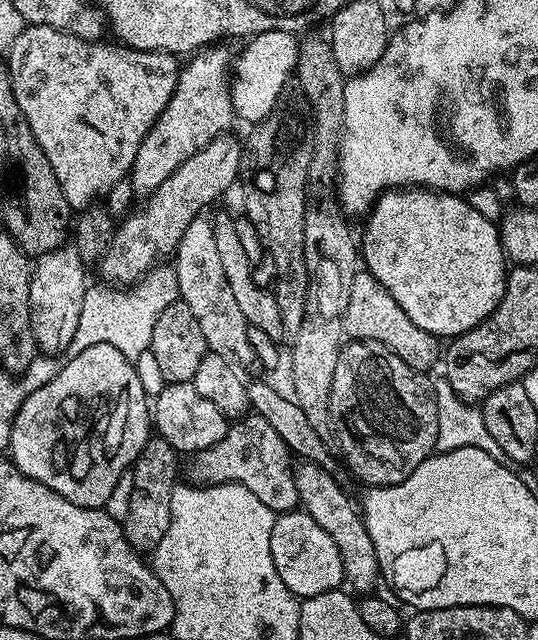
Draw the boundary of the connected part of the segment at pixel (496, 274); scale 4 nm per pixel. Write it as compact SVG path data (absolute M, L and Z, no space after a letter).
M397 188L377 198L366 221L364 242L362 238L363 265L367 273L373 274L378 284L398 300L398 308L402 308L418 328L426 328L426 332L441 340L451 340L489 318L494 308L498 308L509 271L504 245L500 242L497 223L486 220L467 197L427 188Z

